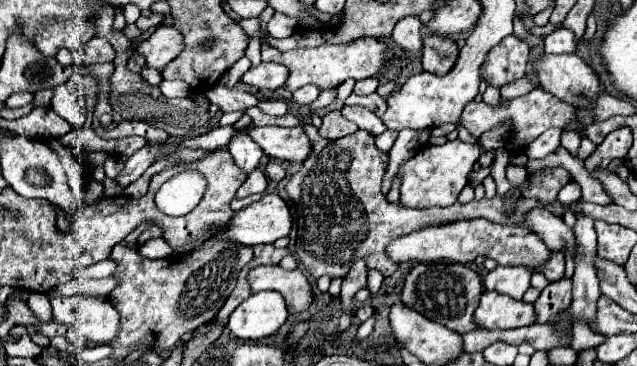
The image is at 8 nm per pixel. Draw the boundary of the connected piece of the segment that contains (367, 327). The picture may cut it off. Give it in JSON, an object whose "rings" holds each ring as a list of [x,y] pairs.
{"rings":[[[375,314],[371,316],[371,318],[367,318],[361,326],[359,326],[359,330],[357,330],[356,337],[352,342],[352,346],[357,345],[359,342],[363,341],[367,338],[371,332],[373,332],[373,326],[375,326]]]}

